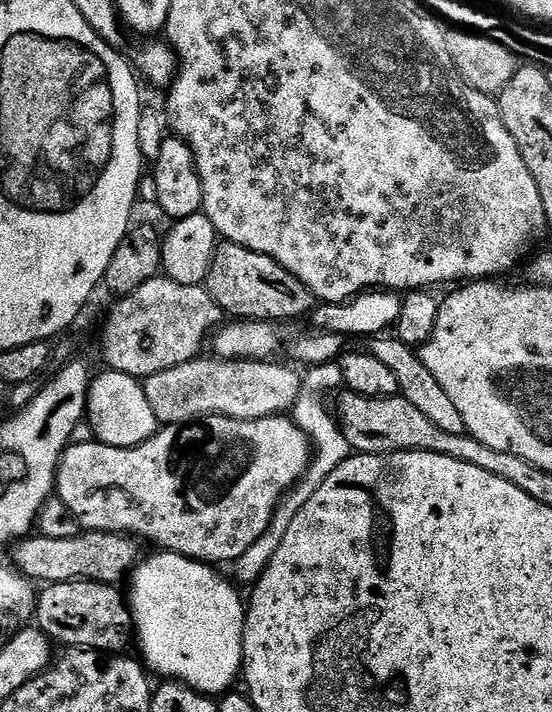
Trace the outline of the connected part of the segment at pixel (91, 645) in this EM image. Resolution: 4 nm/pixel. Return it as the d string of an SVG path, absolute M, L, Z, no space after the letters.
M70 580L49 583L44 593L35 597L35 627L39 628L49 641L68 648L89 648L92 652L120 654L125 651L128 640L133 639L132 611L120 594L119 587L111 583L92 580Z

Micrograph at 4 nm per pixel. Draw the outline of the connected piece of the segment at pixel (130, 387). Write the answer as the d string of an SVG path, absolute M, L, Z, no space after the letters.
M105 369L98 372L88 385L86 421L92 428L93 437L101 444L115 448L133 448L148 441L158 428L158 421L150 409L143 385L135 376Z

